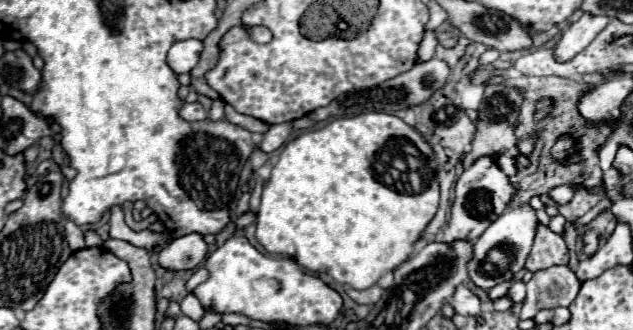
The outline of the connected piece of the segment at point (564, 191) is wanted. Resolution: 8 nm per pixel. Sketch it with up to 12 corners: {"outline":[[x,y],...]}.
{"outline":[[557,186],[549,192],[557,204],[567,204],[575,194],[573,186]]}

